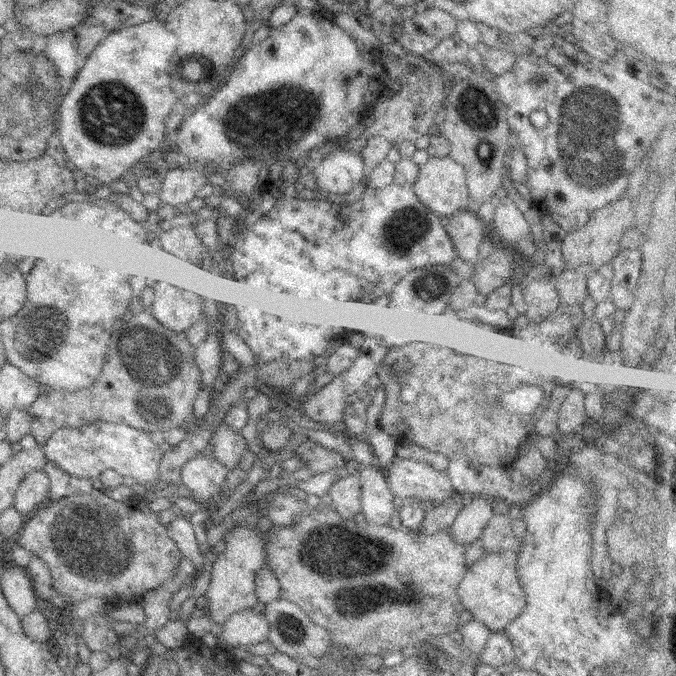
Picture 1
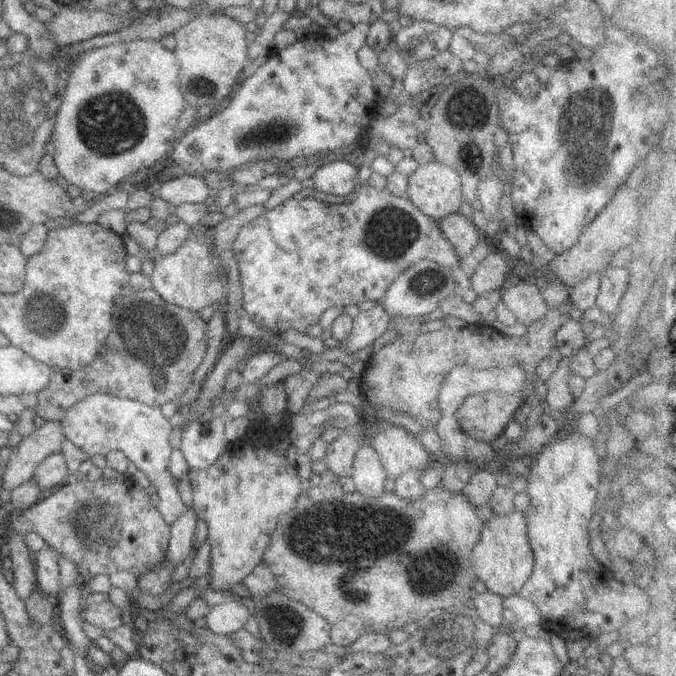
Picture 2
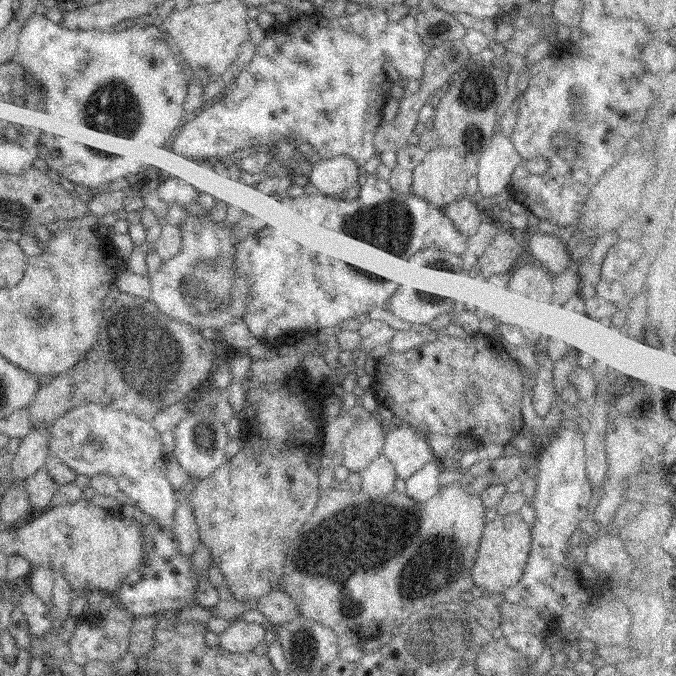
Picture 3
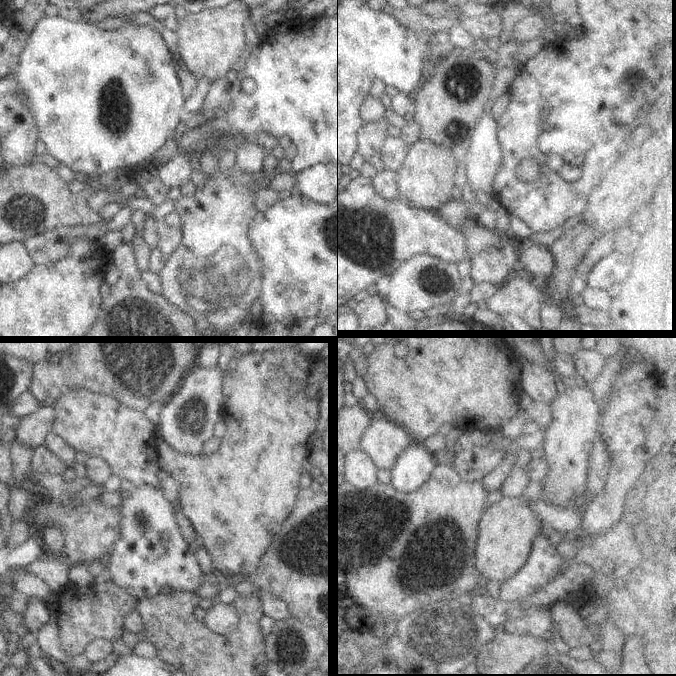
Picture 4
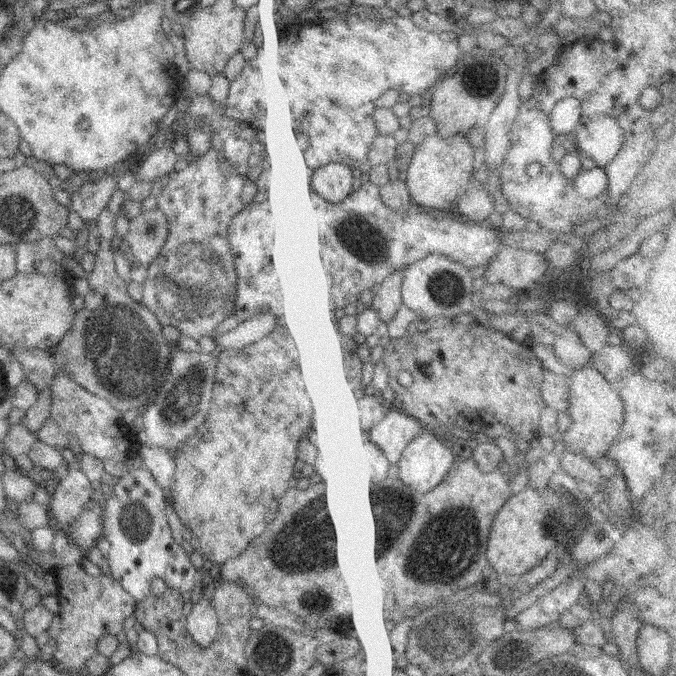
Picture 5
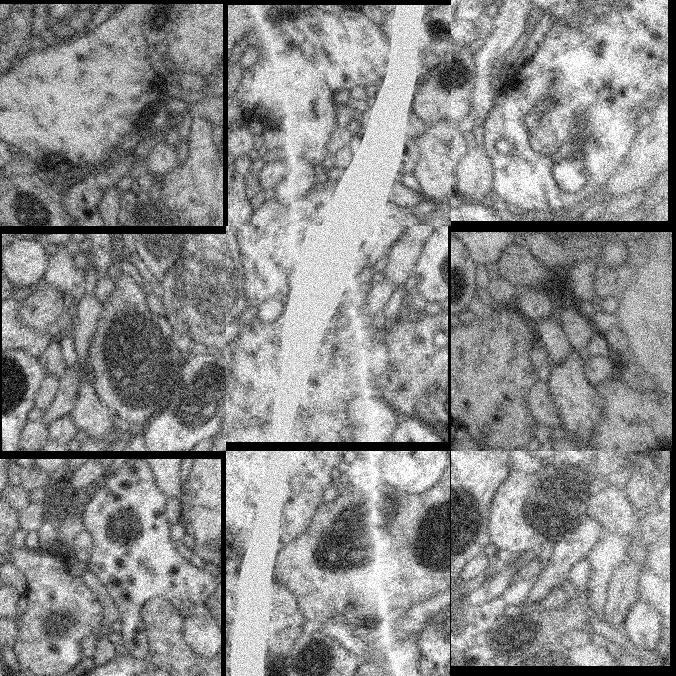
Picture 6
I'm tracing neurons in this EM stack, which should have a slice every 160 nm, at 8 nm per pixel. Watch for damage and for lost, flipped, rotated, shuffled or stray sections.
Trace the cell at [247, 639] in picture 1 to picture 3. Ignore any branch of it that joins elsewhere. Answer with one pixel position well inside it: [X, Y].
[240, 637]

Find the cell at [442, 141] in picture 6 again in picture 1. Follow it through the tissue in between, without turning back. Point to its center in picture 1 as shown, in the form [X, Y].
[441, 184]

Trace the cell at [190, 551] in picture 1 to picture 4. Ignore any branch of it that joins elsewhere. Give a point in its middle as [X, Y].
[89, 423]

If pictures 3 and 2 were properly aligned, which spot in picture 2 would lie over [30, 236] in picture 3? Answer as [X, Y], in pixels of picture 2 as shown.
[31, 239]

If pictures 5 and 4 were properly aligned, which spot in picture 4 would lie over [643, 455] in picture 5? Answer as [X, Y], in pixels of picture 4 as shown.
[623, 454]

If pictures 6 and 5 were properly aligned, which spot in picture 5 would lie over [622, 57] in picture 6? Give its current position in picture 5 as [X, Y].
[635, 70]

